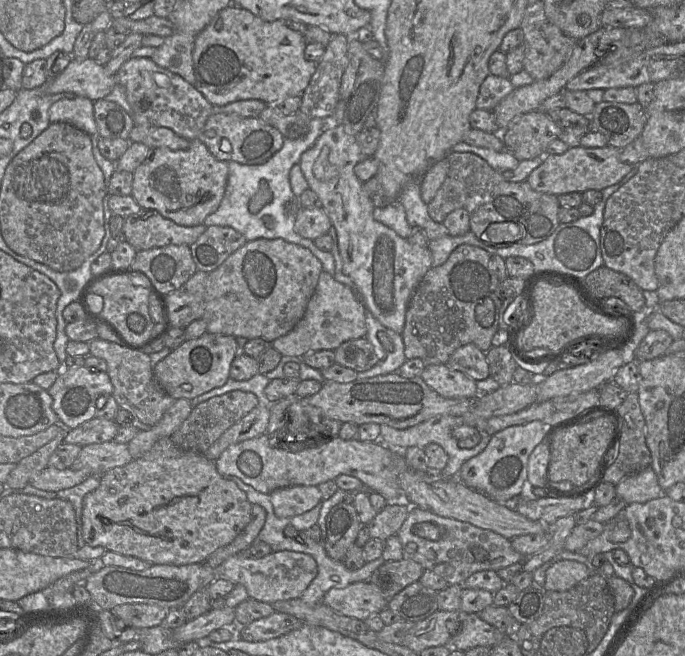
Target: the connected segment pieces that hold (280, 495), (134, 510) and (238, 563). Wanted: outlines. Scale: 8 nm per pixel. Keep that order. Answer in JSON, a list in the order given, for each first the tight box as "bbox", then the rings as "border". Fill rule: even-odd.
[{"bbox":[269,486,322,518],"border":[[[289,486],[269,494],[274,514],[278,518],[299,516],[322,502],[317,486]]]},{"bbox":[81,437,252,565],"border":[[[170,437],[156,441],[143,456],[100,475],[99,486],[85,495],[81,529],[86,545],[103,547],[152,565],[202,563],[218,548],[231,543],[251,520],[252,504],[233,481],[219,474],[205,454],[178,448]]]},{"bbox":[216,550,318,603],"border":[[[288,550],[271,552],[259,559],[244,558],[239,553],[227,558],[216,570],[218,577],[243,585],[249,598],[264,603],[300,598],[318,572],[313,557]]]}]

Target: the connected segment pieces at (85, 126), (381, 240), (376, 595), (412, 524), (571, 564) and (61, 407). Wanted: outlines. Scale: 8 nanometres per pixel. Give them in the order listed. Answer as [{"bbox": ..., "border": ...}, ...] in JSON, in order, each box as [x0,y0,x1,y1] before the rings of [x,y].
[{"bbox":[49,96,98,135],"border":[[[80,96],[60,99],[50,107],[49,120],[51,123],[69,123],[89,135],[98,135],[93,102]]]},{"bbox":[300,122,432,334],"border":[[[332,122],[315,144],[300,158],[300,167],[335,227],[343,272],[357,285],[373,316],[385,327],[401,334],[406,310],[418,283],[432,267],[428,247],[414,246],[373,217],[374,205],[354,168],[364,158],[357,136]]]},{"bbox":[321,581,388,621],"border":[[[364,581],[328,590],[321,603],[342,616],[364,621],[379,615],[388,601],[375,585]]]},{"bbox":[397,507,525,585],"border":[[[410,507],[409,513],[397,536],[403,548],[403,559],[410,559],[422,566],[424,570],[430,570],[446,580],[448,585],[462,585],[463,582],[473,573],[511,566],[523,562],[525,557],[513,549],[511,540],[491,530],[474,526],[468,522],[452,518],[442,517],[418,507]]]},{"bbox":[545,560,589,591],"border":[[[561,560],[554,563],[545,575],[545,591],[566,591],[589,577],[589,569],[581,562]]]},{"bbox":[47,366,113,429],"border":[[[84,366],[62,367],[56,371],[58,372],[58,377],[47,391],[52,397],[52,408],[59,418],[59,423],[61,423],[65,429],[76,428],[87,420],[95,417],[98,398],[104,397],[105,403],[106,398],[112,395],[113,386],[107,372],[91,370]]]}]

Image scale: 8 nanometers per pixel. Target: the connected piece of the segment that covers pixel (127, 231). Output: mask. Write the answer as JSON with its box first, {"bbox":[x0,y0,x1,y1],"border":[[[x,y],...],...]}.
{"bbox":[122,209,206,252],"border":[[[142,209],[124,218],[122,232],[138,252],[169,245],[191,246],[206,228],[204,224],[181,226],[155,210]]]}

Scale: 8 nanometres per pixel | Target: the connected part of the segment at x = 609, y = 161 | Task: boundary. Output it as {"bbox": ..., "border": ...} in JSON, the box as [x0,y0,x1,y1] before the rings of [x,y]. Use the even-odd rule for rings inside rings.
{"bbox":[526,145,635,196],"border":[[[610,145],[596,148],[576,146],[568,148],[562,154],[548,154],[543,156],[541,165],[530,173],[526,181],[533,190],[556,196],[587,190],[602,191],[621,181],[635,166],[620,161],[620,150]]]}

